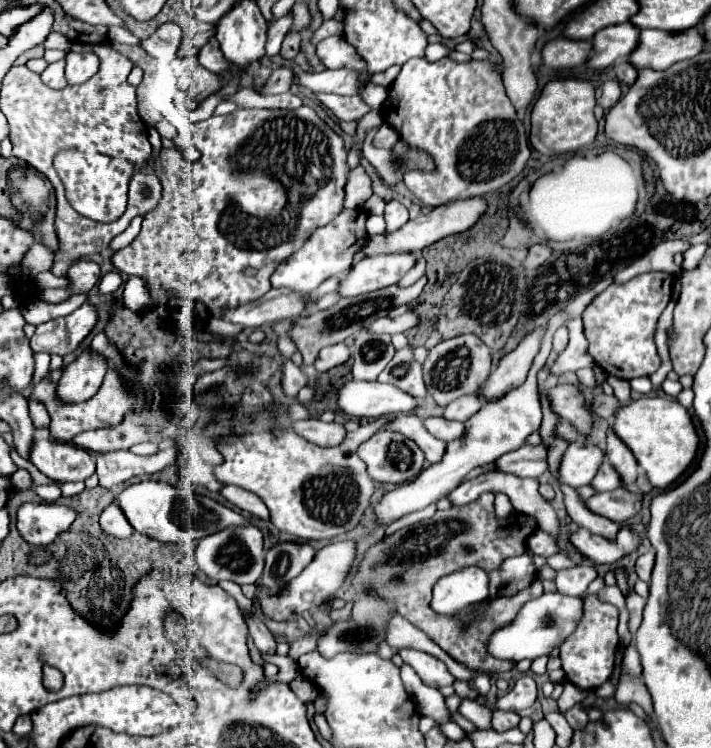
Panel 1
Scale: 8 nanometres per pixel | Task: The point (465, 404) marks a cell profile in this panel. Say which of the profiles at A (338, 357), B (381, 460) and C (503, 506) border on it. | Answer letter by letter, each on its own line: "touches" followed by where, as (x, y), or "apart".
A: apart
B: apart
C: apart

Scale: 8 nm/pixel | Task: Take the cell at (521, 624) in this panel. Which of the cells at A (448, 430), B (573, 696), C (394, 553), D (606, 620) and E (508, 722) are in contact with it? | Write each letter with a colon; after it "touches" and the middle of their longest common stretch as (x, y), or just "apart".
A: apart
B: apart
C: touches (504, 626)
D: touches (577, 623)
E: apart

